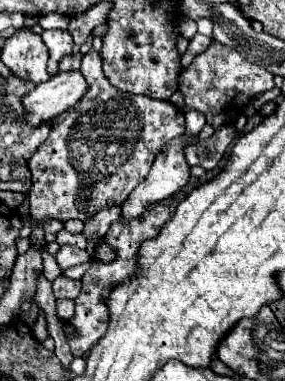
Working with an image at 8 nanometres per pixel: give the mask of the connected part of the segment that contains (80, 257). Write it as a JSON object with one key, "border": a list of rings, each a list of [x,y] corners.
{"border":[[[62,246],[56,254],[56,262],[62,270],[68,270],[72,266],[78,266],[78,264],[84,264],[84,262],[90,262],[90,256],[86,256],[86,250],[80,250],[76,246]]]}

